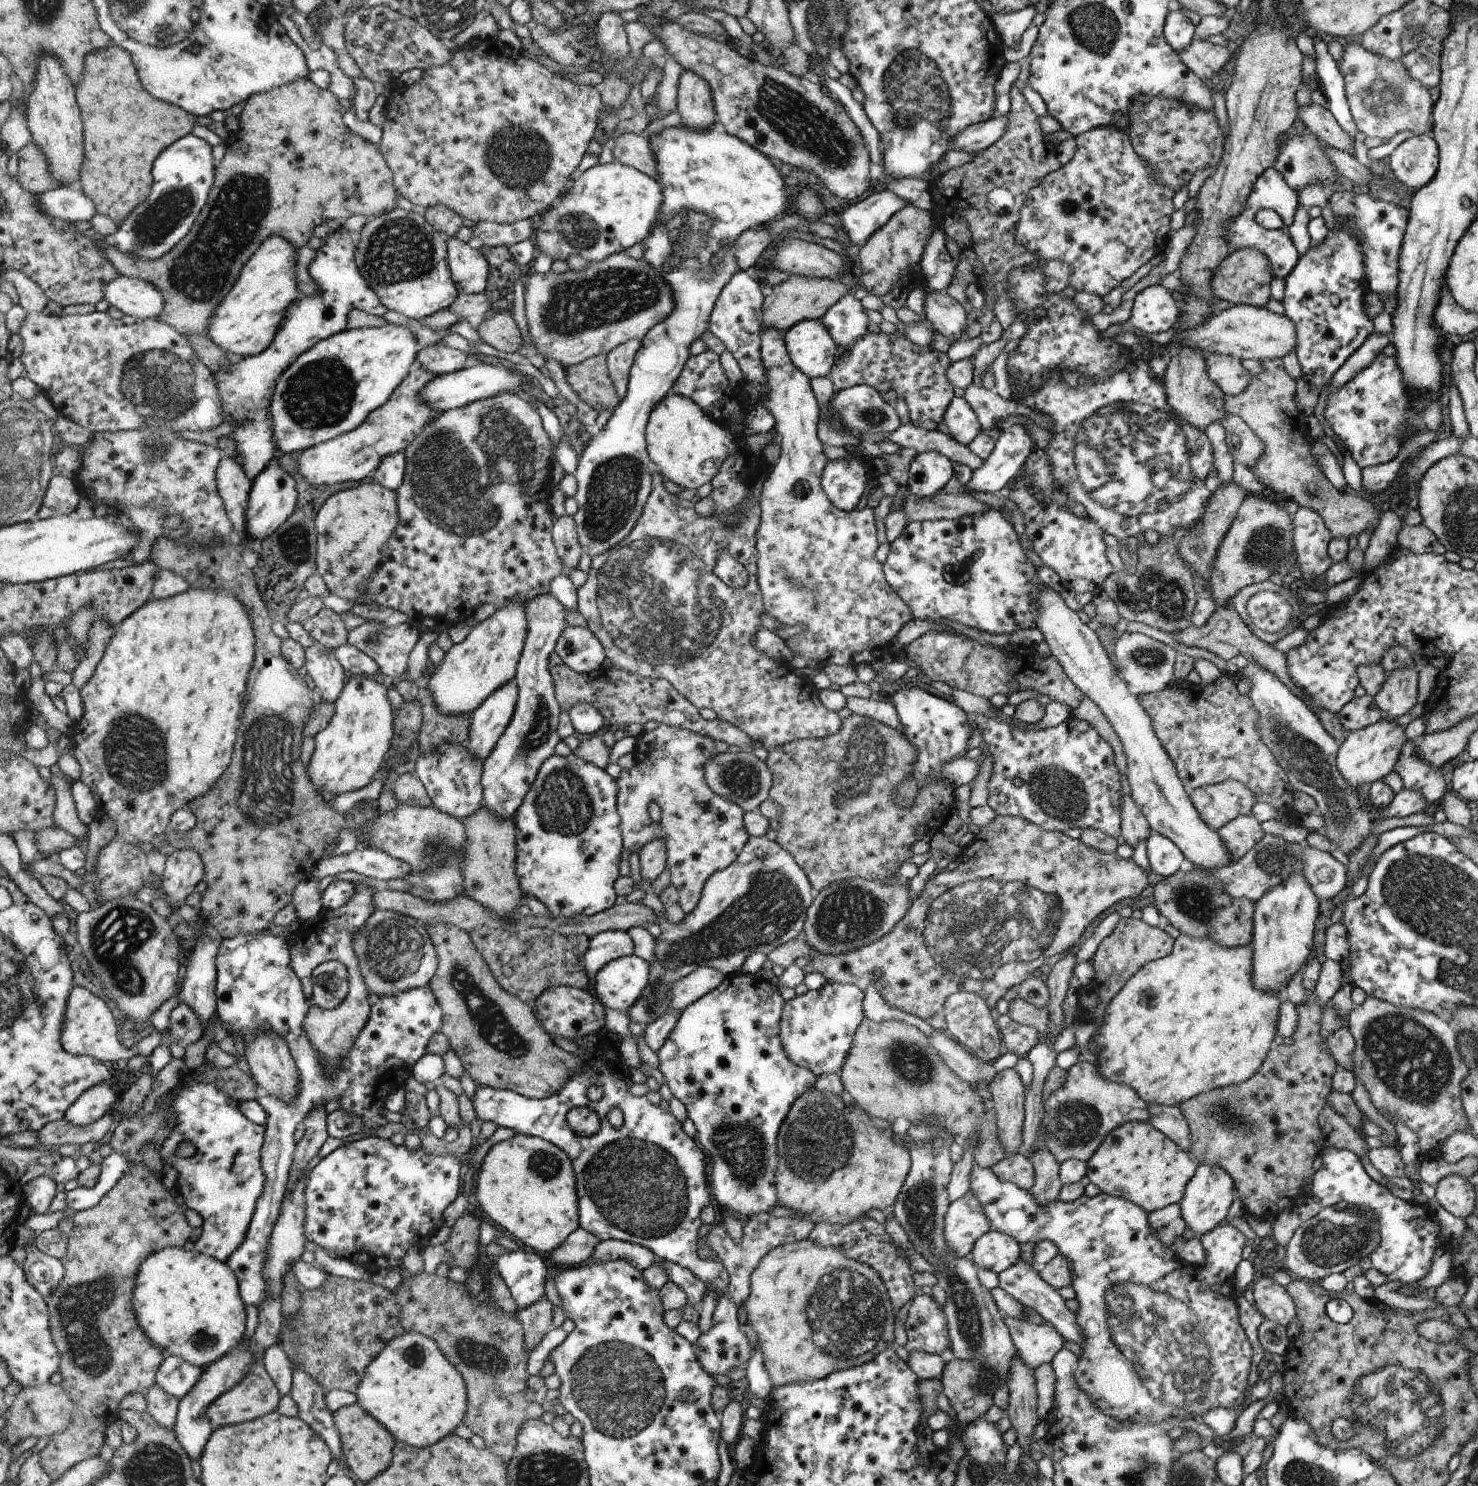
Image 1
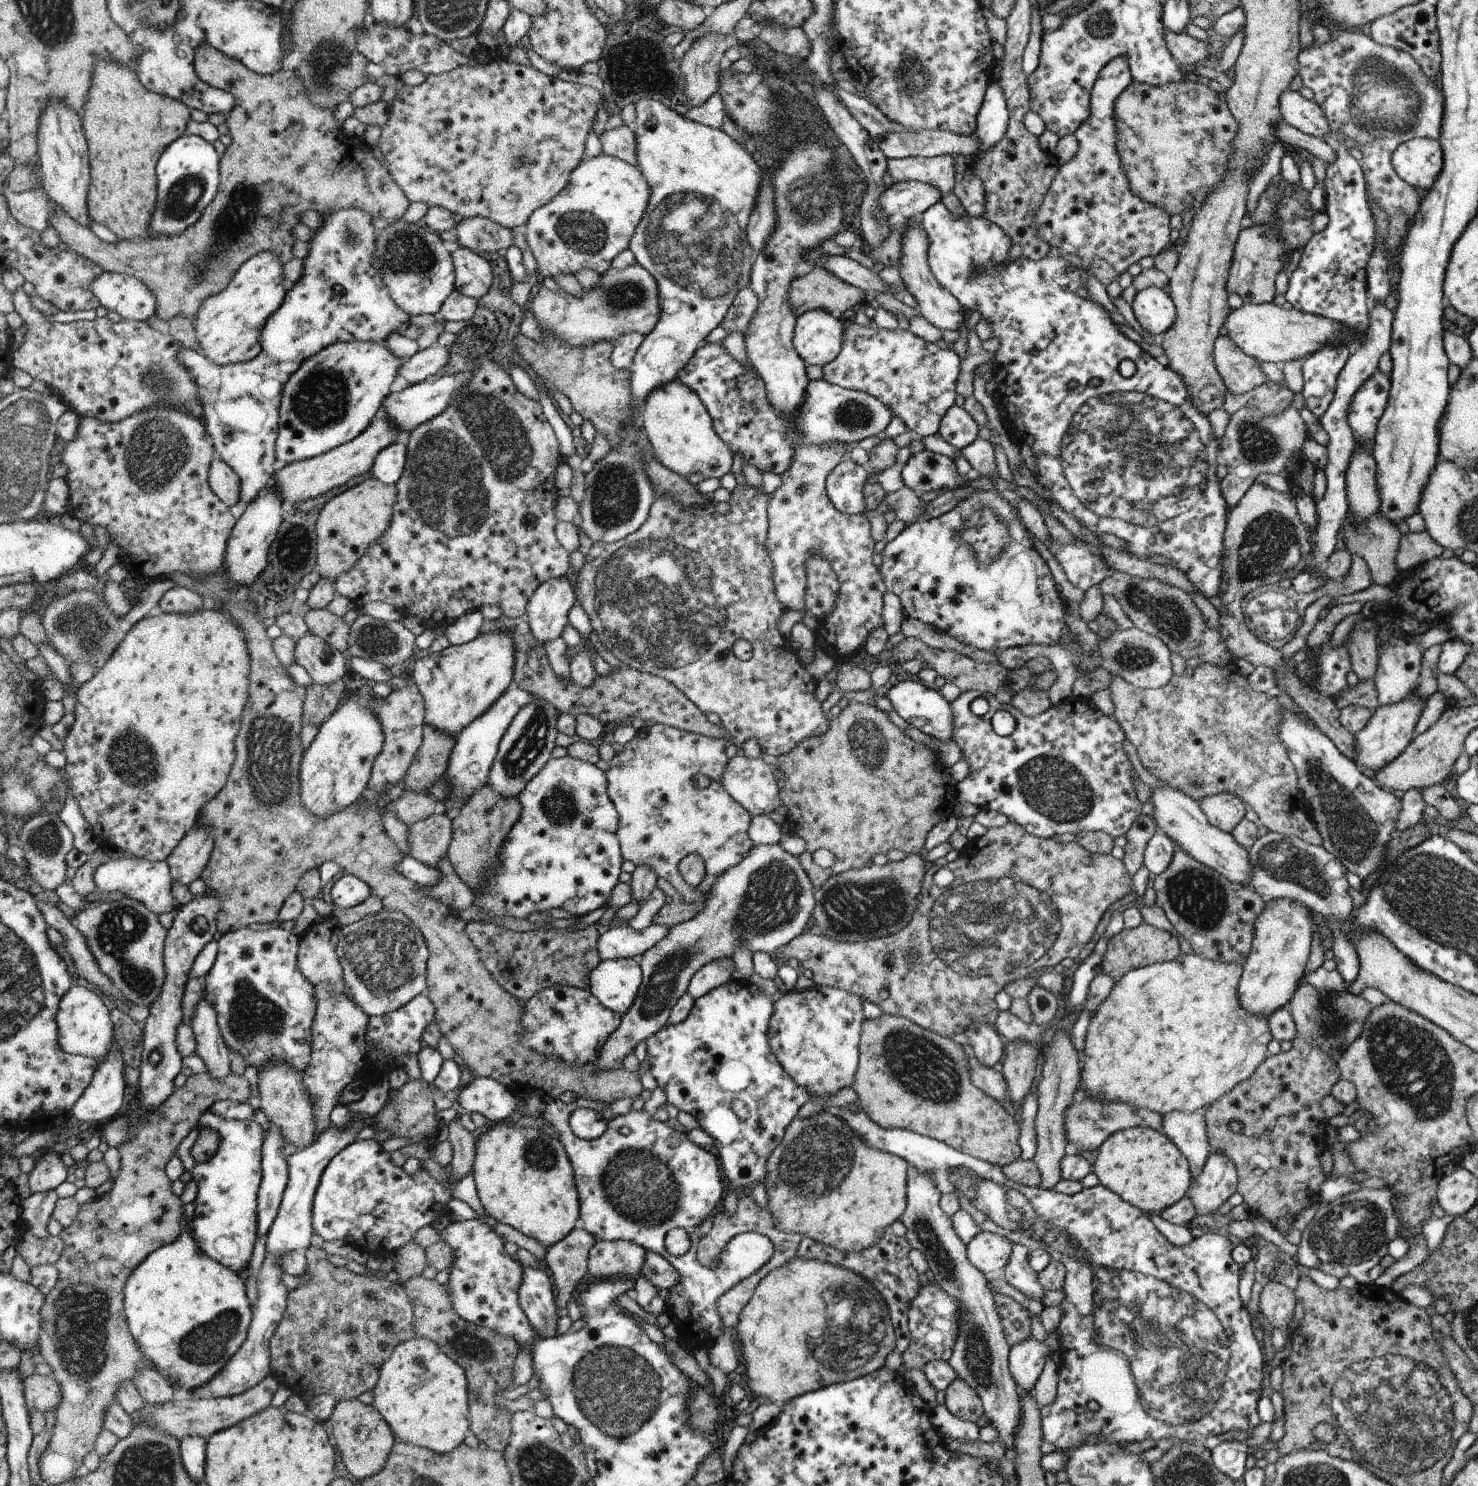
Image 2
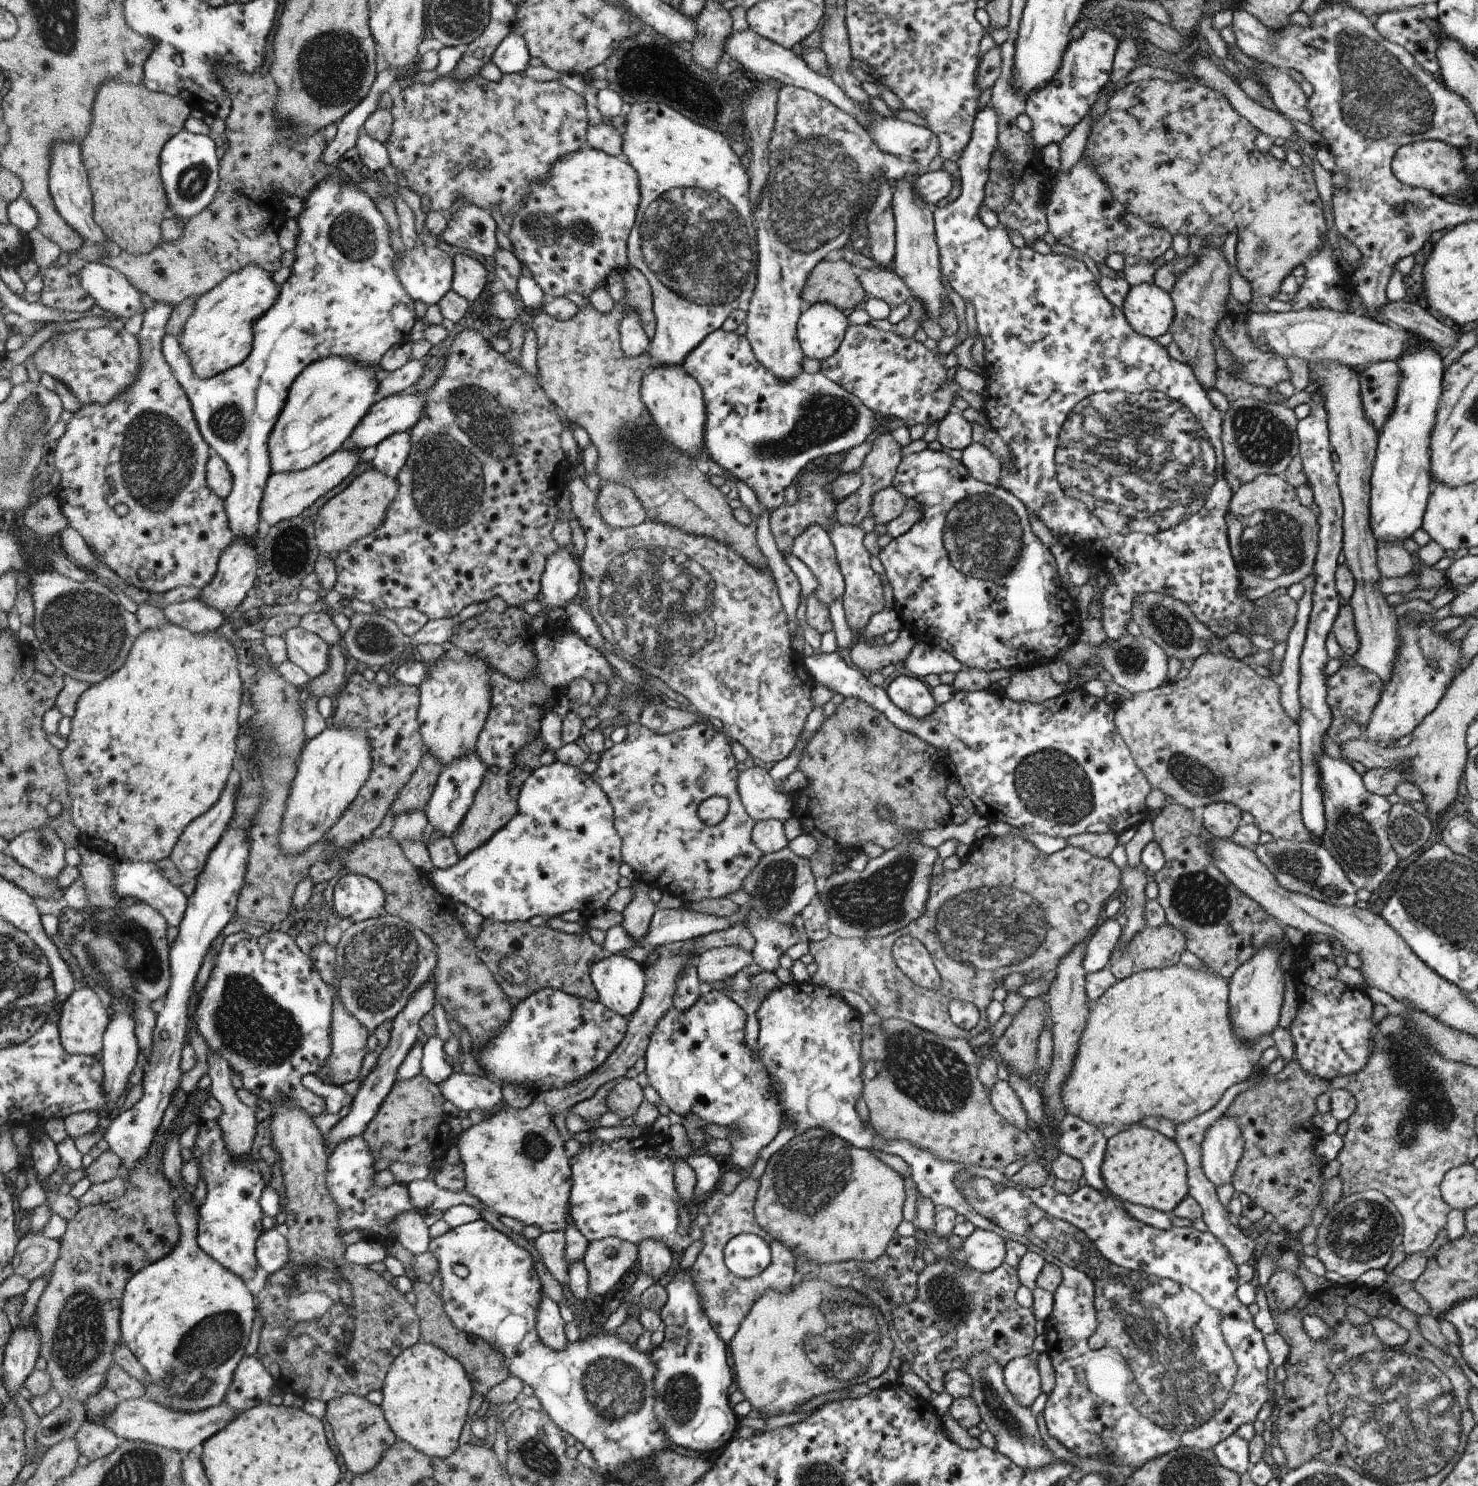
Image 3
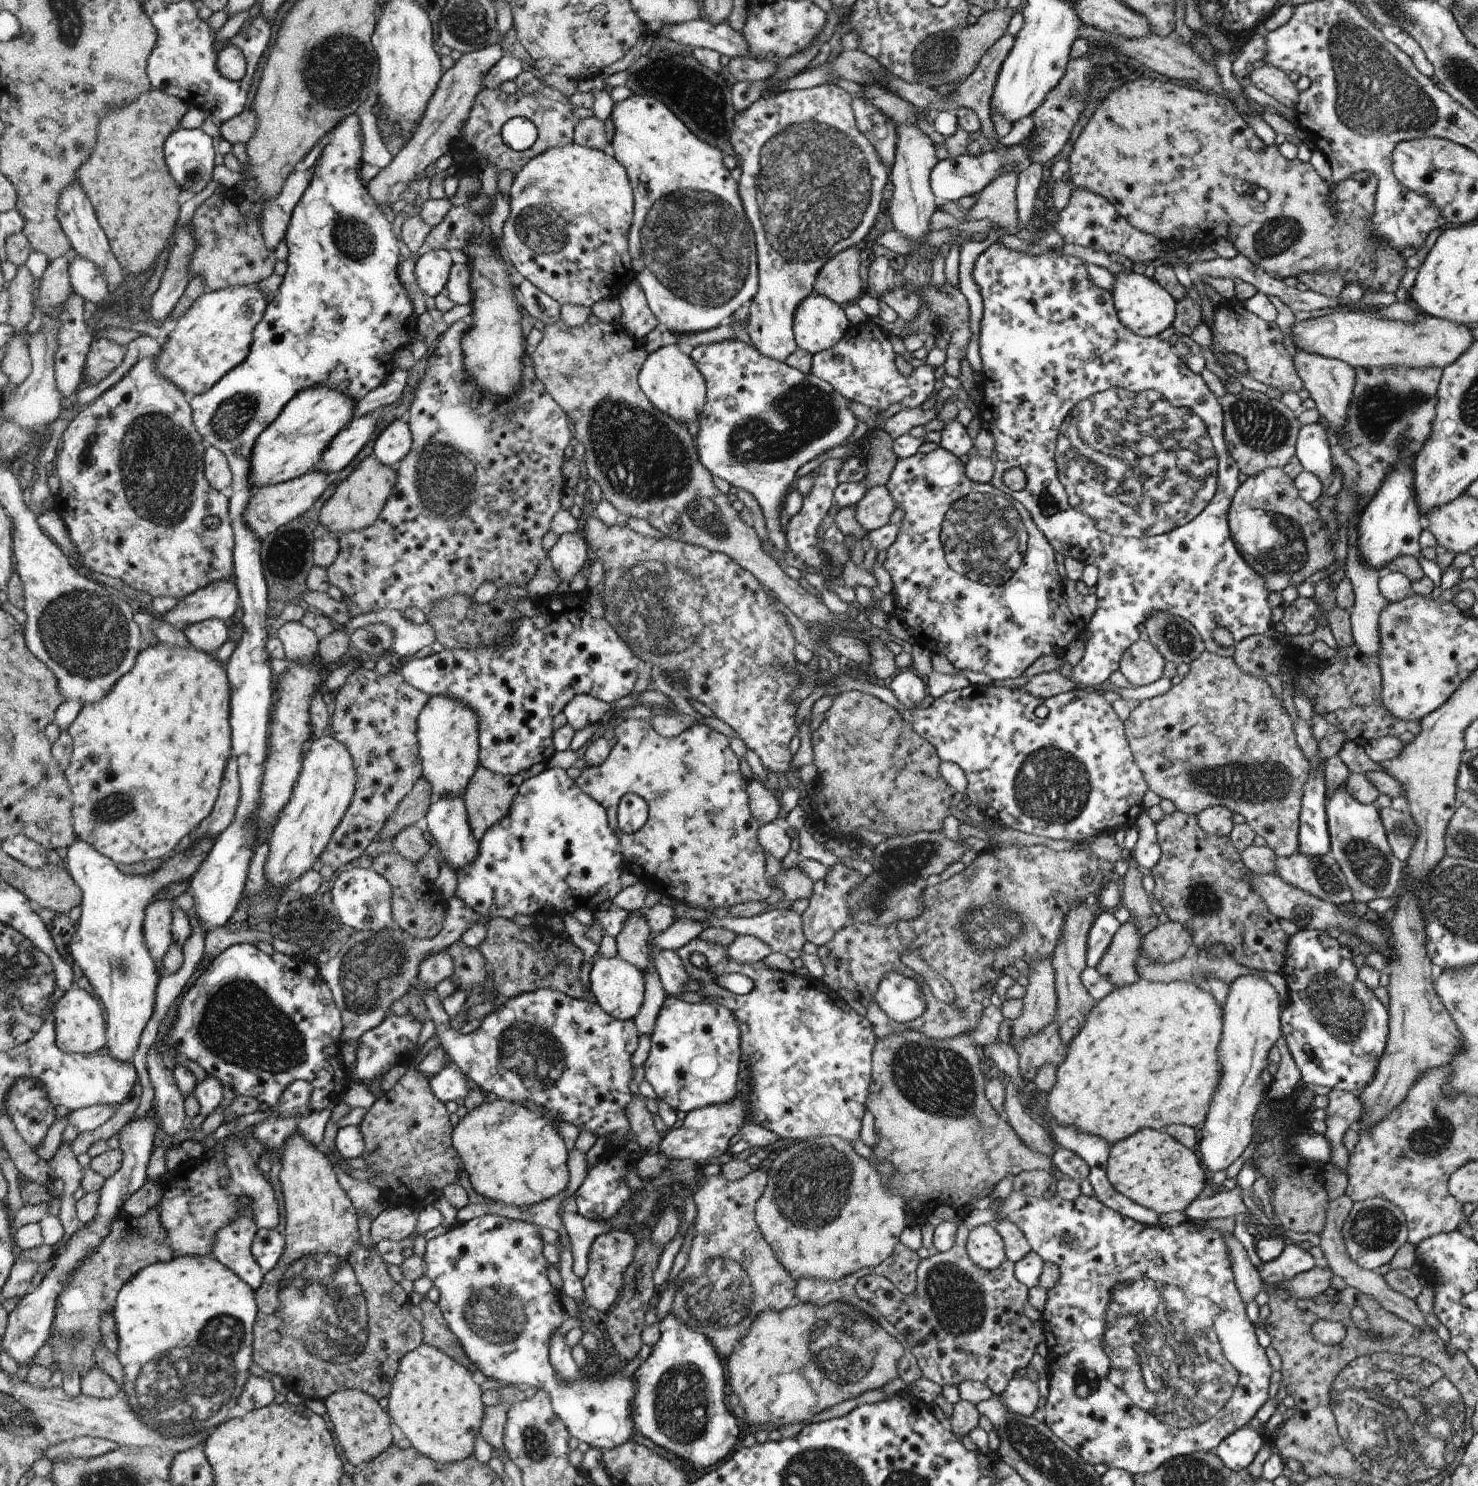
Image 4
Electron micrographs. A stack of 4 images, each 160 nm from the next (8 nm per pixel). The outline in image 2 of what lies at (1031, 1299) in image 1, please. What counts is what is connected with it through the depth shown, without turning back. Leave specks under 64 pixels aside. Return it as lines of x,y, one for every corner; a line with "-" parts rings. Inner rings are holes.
1013,1244
1009,1261
1000,1273
1008,1284
1020,1289
1028,1300
1034,1298
1041,1302
1046,1291
1038,1280
1038,1273
1028,1262
1028,1249
1024,1245

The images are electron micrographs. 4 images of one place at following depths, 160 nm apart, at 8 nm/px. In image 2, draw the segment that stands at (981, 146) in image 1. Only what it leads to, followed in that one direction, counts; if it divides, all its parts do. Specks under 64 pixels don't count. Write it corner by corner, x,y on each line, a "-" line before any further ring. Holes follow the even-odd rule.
836,84
833,93
838,100
851,112
851,115
868,131
874,142
882,149
887,158
904,157
937,157
938,155
963,154
964,156
973,156
979,152
979,140
977,136
959,135
942,129
909,129
903,124
891,121
874,103
870,102
864,95
848,92

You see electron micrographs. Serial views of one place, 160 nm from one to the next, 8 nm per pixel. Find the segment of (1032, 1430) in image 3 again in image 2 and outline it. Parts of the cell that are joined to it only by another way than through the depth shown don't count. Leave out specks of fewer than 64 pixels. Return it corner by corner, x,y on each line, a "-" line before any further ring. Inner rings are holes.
916,1168
910,1171
910,1208
901,1222
906,1226
908,1244
920,1250
928,1261
929,1269
940,1286
952,1296
957,1297
961,1310
960,1334
957,1336
953,1356
948,1361
956,1371
958,1378
971,1386
980,1397
983,1413
990,1425
998,1430
998,1441
1005,1446
1005,1456
1014,1460
1017,1457
1015,1436
1021,1418
1020,1388
1009,1371
1010,1346
1002,1330
997,1313
993,1292
988,1286
988,1279
978,1270
967,1256
968,1246
957,1235
953,1221
942,1210
940,1190
929,1173
919,1173

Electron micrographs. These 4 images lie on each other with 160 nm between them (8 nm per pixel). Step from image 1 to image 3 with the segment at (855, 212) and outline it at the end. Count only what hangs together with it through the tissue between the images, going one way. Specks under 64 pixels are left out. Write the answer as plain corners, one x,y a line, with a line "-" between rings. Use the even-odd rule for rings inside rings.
946,169
924,172
915,182
917,193
930,205
936,207
937,202
947,197
954,186
954,178

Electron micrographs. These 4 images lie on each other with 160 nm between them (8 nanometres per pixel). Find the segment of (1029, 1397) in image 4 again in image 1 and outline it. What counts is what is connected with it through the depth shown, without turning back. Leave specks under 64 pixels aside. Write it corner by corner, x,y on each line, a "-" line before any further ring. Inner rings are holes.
1016,1320
1010,1326
1017,1357
1033,1371
1041,1364
1051,1363
1064,1346
1063,1336
1051,1323
1034,1324
1032,1321

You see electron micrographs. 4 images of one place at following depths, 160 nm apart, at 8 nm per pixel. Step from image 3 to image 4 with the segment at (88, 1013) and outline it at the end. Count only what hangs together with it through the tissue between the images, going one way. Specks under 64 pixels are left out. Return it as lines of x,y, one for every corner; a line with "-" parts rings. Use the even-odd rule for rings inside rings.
72,986
55,1001
54,1012
56,1041
62,1052
92,1054
102,1051
107,1039
107,1036
104,1036
106,1022
104,1022
104,1010
94,996
90,996
84,989

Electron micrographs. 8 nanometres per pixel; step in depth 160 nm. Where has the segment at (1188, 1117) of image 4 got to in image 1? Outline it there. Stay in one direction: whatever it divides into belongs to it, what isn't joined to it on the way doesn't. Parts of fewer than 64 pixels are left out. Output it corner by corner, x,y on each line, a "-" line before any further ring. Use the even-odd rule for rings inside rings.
1180,935
1173,944
1172,952
1161,959
1156,959
1145,964
1137,970
1120,989
1120,992
1108,1003
1103,1017
1099,1022
1099,1031
1094,1038
1098,1056
1094,1066
1097,1071
1107,1080
1113,1083
1128,1085
1148,1105
1174,1105
1180,1106
1196,1095
1210,1092
1214,1089
1237,1085
1248,1080
1255,1072
1259,1071
1262,1063
1266,1060
1270,1044
1277,1035
1277,1020
1283,998
1278,998
1280,993
1265,993
1254,988
1251,981
1253,949
1251,944
1246,947
1223,947
1212,939
1197,939
1186,935

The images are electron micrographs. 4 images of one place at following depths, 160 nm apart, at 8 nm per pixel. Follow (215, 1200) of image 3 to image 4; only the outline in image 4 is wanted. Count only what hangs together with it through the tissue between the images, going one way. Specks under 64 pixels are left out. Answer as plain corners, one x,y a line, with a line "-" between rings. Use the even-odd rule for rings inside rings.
240,1191
238,1196
241,1208
239,1217
217,1232
211,1255
217,1257
226,1268
232,1269
238,1278
254,1290
258,1290
265,1280
252,1251
259,1228
252,1218
252,1201

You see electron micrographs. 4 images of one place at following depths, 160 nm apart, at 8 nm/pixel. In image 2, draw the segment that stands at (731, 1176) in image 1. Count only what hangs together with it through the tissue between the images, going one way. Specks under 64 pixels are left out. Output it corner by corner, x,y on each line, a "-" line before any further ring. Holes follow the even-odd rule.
744,981
742,984
728,982
722,986
717,986
714,990
710,990
710,992
707,992
704,996
695,1000
692,1010
682,1022
671,1025
666,1024
666,1026
662,1027
656,1035
645,1040
647,1046
647,1059
651,1066
649,1073
656,1079
659,1087
664,1090
667,1098
666,1103
672,1105
678,1111
682,1110
682,1112
692,1114
698,1121
700,1128
705,1130
714,1139
715,1144
712,1149
717,1152
716,1155
718,1155
718,1160
721,1160
721,1167
725,1172
728,1187
736,1192
744,1190
746,1190
746,1192
751,1192
756,1182
763,1183
766,1172
768,1172
770,1155
772,1155
776,1148
780,1146
782,1137
785,1135
785,1130
796,1118
798,1110
800,1110
802,1105
806,1104
811,1098
809,1090
802,1088
794,1082
793,1078
785,1071
782,1064
780,1064
777,1059
777,1056
771,1050
768,1030
775,1008
775,999
753,993
747,987
747,984
748,981

